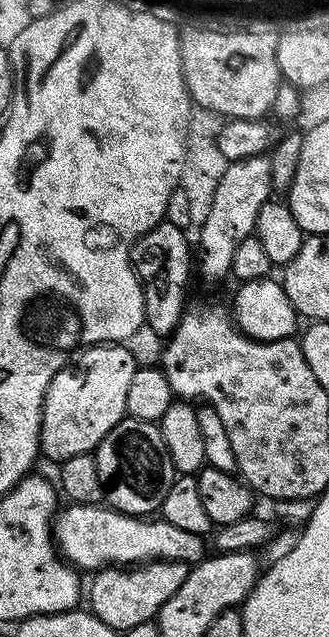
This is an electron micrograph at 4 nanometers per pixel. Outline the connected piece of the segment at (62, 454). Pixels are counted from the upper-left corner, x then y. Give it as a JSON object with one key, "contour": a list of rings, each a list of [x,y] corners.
{"contour":[[[124,345],[85,347],[50,381],[40,421],[43,458],[63,461],[78,453],[95,452],[106,433],[125,418],[126,392],[138,366],[138,360],[126,348]]]}

